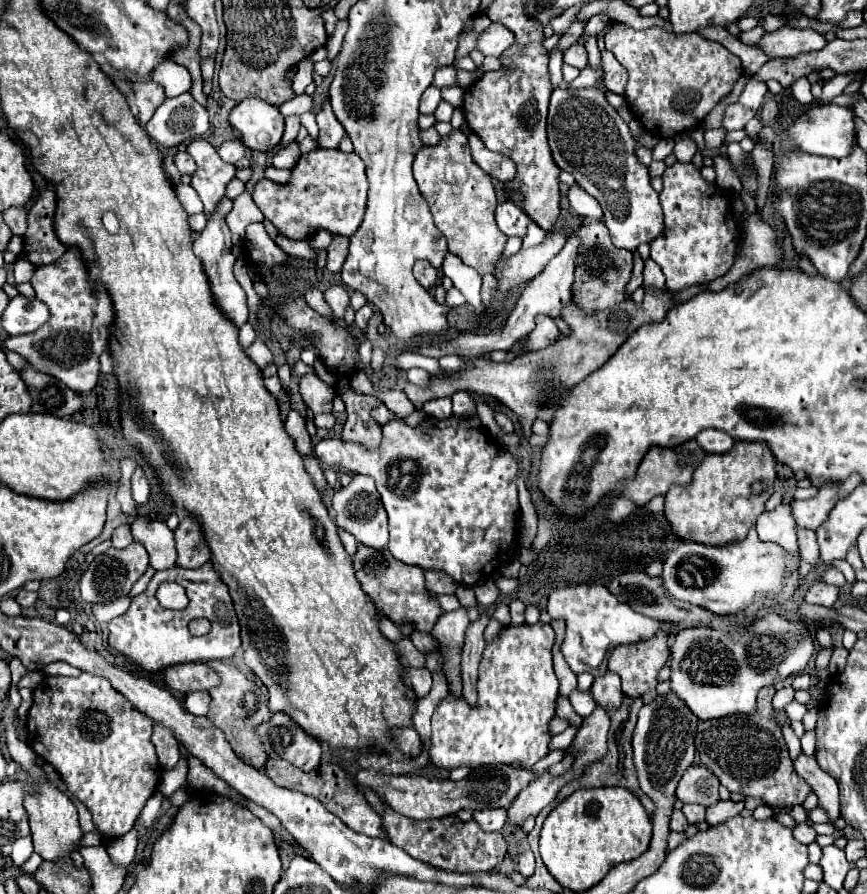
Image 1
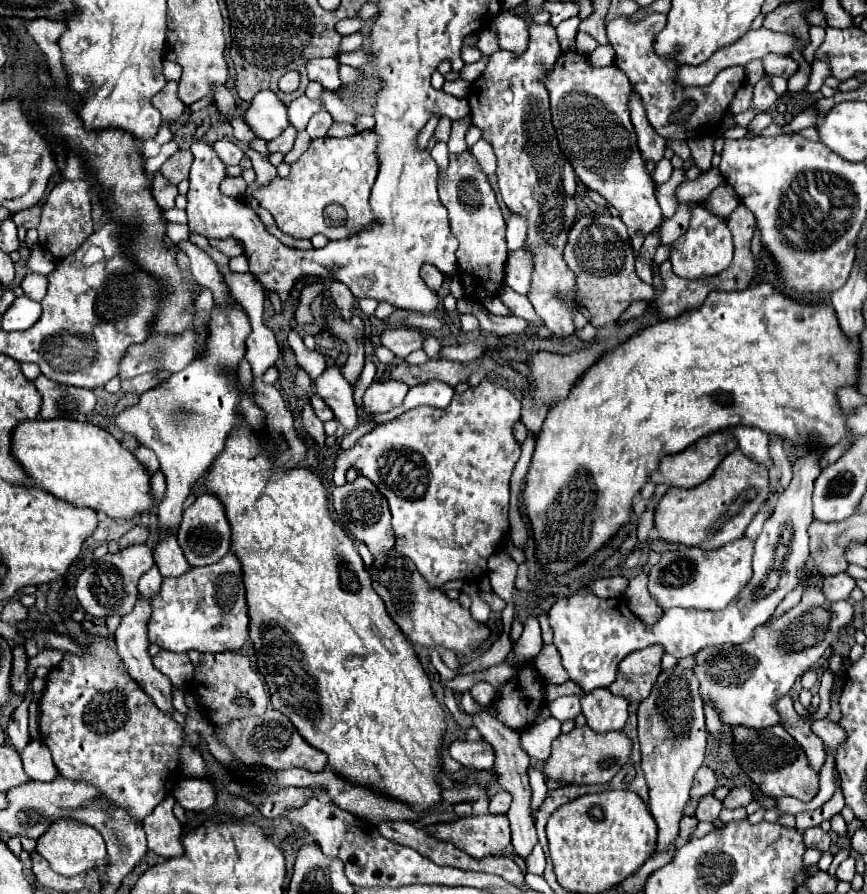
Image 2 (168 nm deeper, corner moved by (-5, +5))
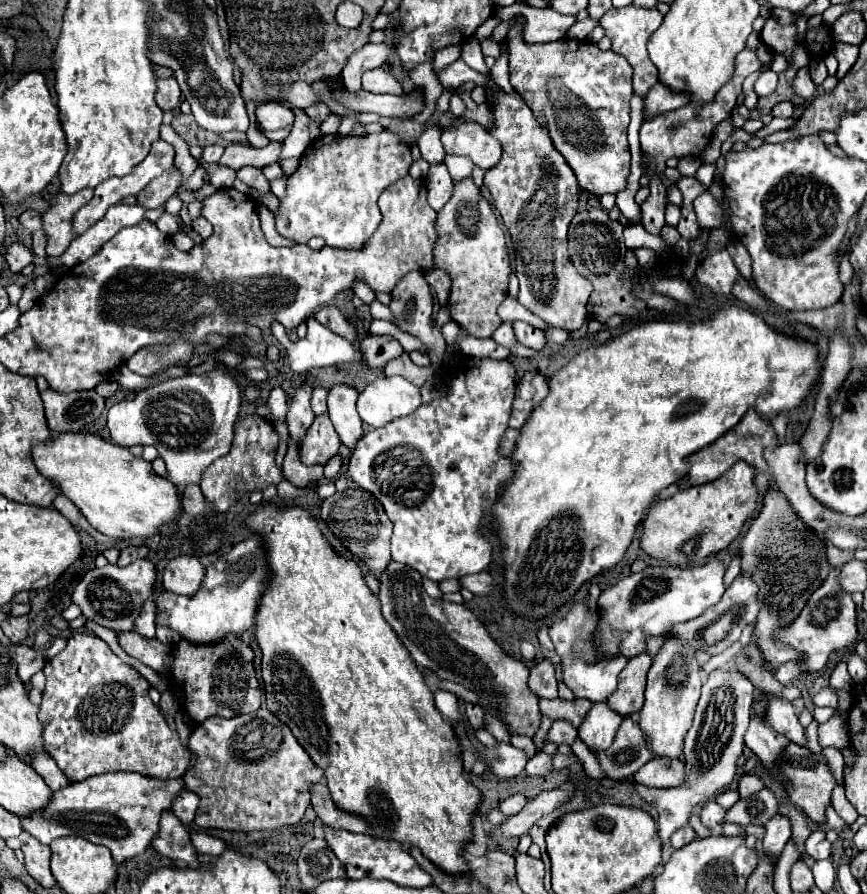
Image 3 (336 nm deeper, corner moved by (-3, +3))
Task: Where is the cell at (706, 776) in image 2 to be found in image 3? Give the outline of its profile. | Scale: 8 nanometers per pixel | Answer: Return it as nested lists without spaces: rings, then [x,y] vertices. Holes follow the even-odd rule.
[[[651,759],[635,775],[635,783],[647,787],[677,787],[683,783],[683,761],[681,759]]]

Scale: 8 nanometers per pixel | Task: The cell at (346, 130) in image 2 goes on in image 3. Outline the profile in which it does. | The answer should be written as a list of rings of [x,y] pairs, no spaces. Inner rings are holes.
[[[331,113],[331,115],[323,121],[323,125],[321,125],[323,135],[335,135],[335,133],[337,133],[337,129],[339,129],[339,123],[341,123],[341,117]]]

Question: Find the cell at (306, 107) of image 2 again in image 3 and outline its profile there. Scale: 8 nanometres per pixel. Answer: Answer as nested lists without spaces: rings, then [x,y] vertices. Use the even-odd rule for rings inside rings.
[[[293,109],[293,111],[295,111],[295,125],[293,125],[293,131],[289,133],[289,137],[283,141],[283,149],[281,149],[277,163],[283,159],[289,159],[289,157],[301,157],[303,151],[307,149],[307,145],[311,143],[309,131],[307,131],[309,117],[303,113],[303,109]]]

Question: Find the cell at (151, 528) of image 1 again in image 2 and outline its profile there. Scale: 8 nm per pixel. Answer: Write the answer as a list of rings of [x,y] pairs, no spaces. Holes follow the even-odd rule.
[[[167,533],[167,537],[157,539],[153,557],[155,557],[155,565],[159,567],[163,577],[179,577],[191,567],[187,563],[187,559],[183,557],[183,551],[177,543],[175,533]]]

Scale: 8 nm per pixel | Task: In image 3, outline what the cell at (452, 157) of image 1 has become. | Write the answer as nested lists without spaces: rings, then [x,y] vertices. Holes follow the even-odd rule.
[[[471,177],[455,185],[453,197],[437,215],[437,243],[433,255],[435,267],[451,277],[451,291],[445,305],[451,319],[459,323],[467,335],[491,337],[501,325],[497,307],[507,297],[511,265],[505,235],[497,225],[491,205],[473,185]]]

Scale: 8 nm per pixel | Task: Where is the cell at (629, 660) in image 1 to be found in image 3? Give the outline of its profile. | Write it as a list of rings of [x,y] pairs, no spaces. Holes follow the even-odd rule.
[[[641,653],[627,661],[625,669],[619,675],[619,687],[613,695],[609,695],[607,705],[619,713],[621,717],[633,715],[643,707],[643,691],[645,691],[645,677],[651,667],[651,657]]]

